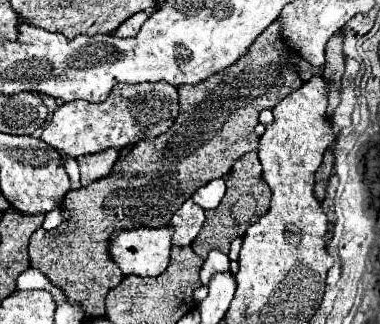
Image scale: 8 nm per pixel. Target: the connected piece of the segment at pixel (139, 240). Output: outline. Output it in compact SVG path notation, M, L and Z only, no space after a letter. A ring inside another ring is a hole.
M127 229L111 237L111 255L125 275L157 277L167 269L171 229Z

